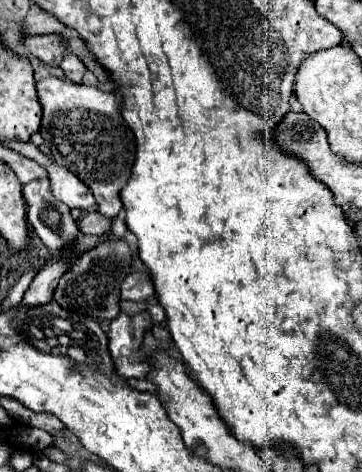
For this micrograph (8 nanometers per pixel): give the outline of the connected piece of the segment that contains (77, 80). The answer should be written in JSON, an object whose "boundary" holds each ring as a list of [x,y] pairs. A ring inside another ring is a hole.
{"boundary":[[[65,54],[63,56],[63,60],[61,60],[61,70],[65,72],[65,78],[67,80],[71,80],[73,84],[81,84],[81,78],[83,78],[83,74],[85,74],[85,66],[83,66],[83,62],[77,58],[77,56],[73,56],[73,54]]]}

